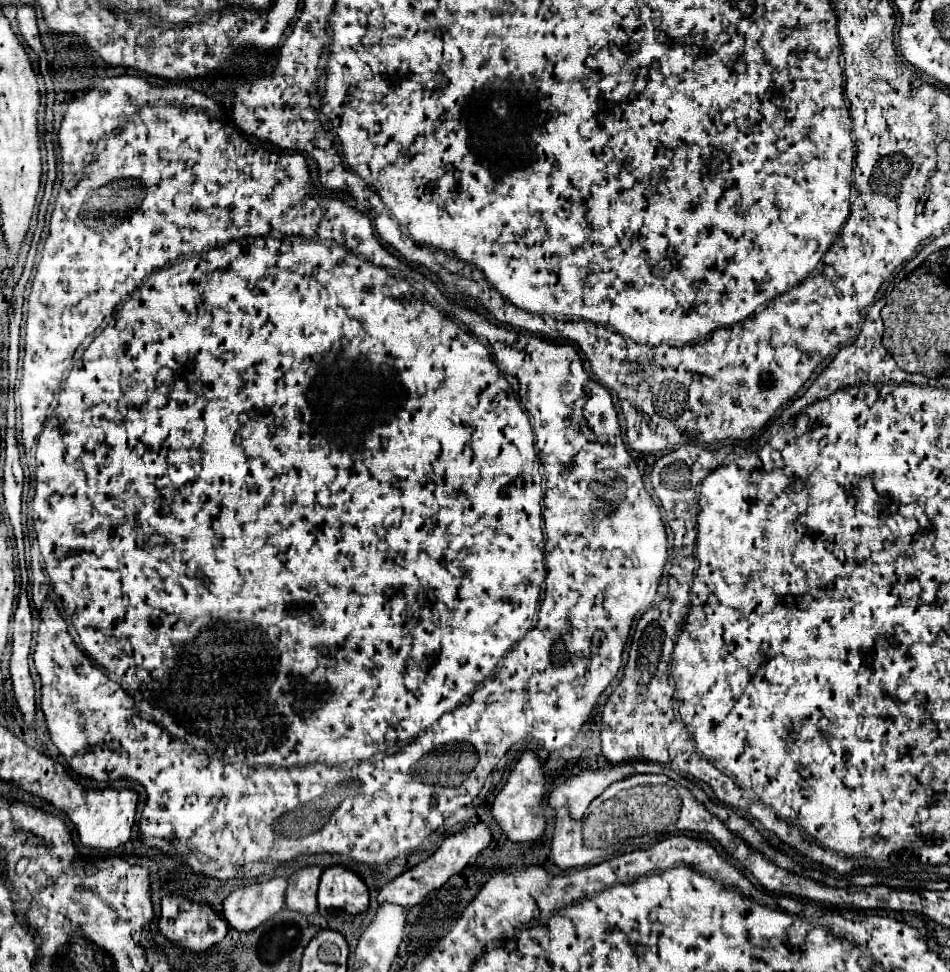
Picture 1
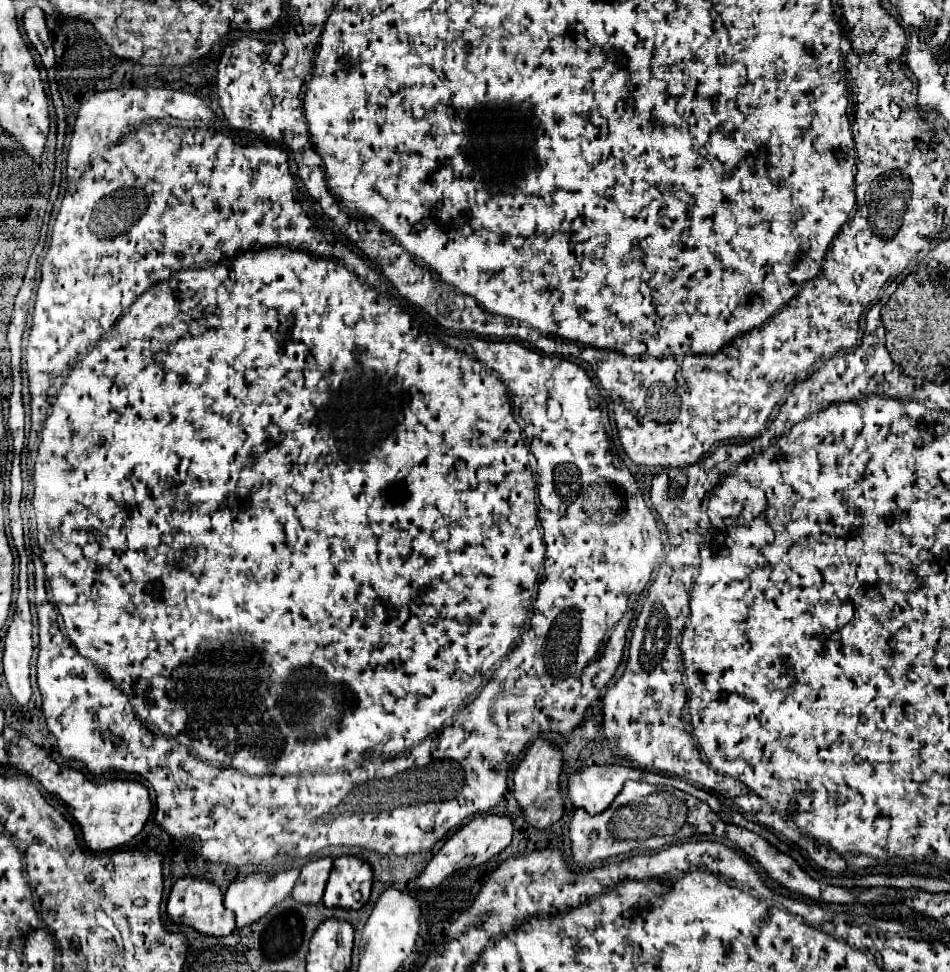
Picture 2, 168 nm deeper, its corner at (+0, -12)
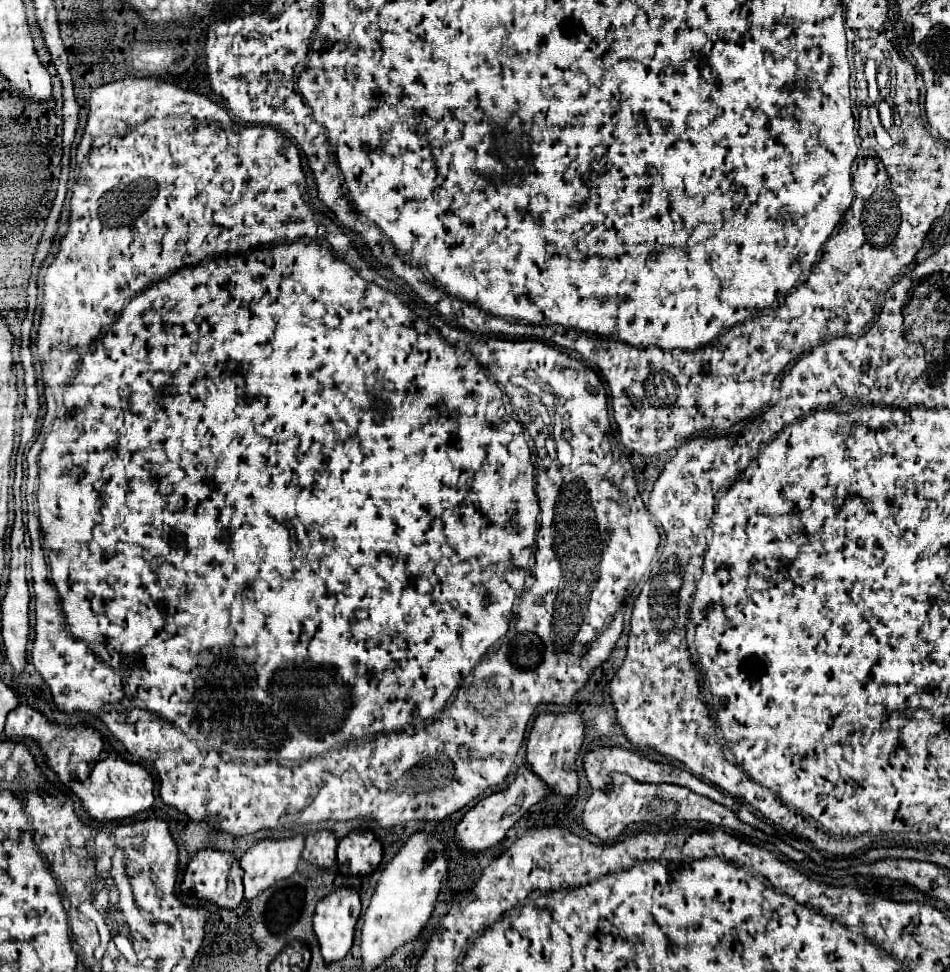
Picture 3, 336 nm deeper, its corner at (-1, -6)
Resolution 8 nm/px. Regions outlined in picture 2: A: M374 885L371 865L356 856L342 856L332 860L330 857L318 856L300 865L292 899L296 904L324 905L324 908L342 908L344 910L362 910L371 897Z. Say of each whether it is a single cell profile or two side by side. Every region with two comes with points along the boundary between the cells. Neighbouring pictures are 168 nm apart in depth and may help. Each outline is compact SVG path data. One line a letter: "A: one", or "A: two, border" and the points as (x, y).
A: two, border (333, 860), (320, 900), (321, 903)

